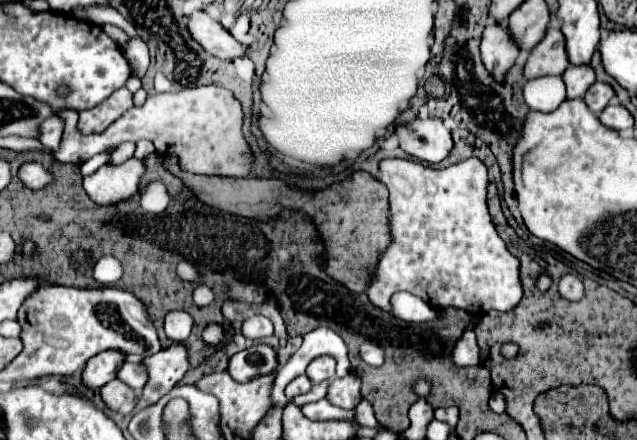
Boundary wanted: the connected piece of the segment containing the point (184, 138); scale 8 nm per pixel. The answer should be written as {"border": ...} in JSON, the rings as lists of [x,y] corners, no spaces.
{"border":[[[193,86],[183,88],[175,94],[155,94],[145,100],[143,106],[127,110],[117,118],[107,130],[99,134],[79,134],[77,132],[77,112],[65,110],[59,114],[65,120],[65,132],[57,160],[63,164],[83,164],[91,156],[115,150],[121,142],[139,142],[143,138],[151,140],[159,154],[173,150],[179,156],[181,168],[193,174],[215,174],[215,176],[251,176],[253,150],[243,136],[243,110],[241,102],[221,86]]]}

